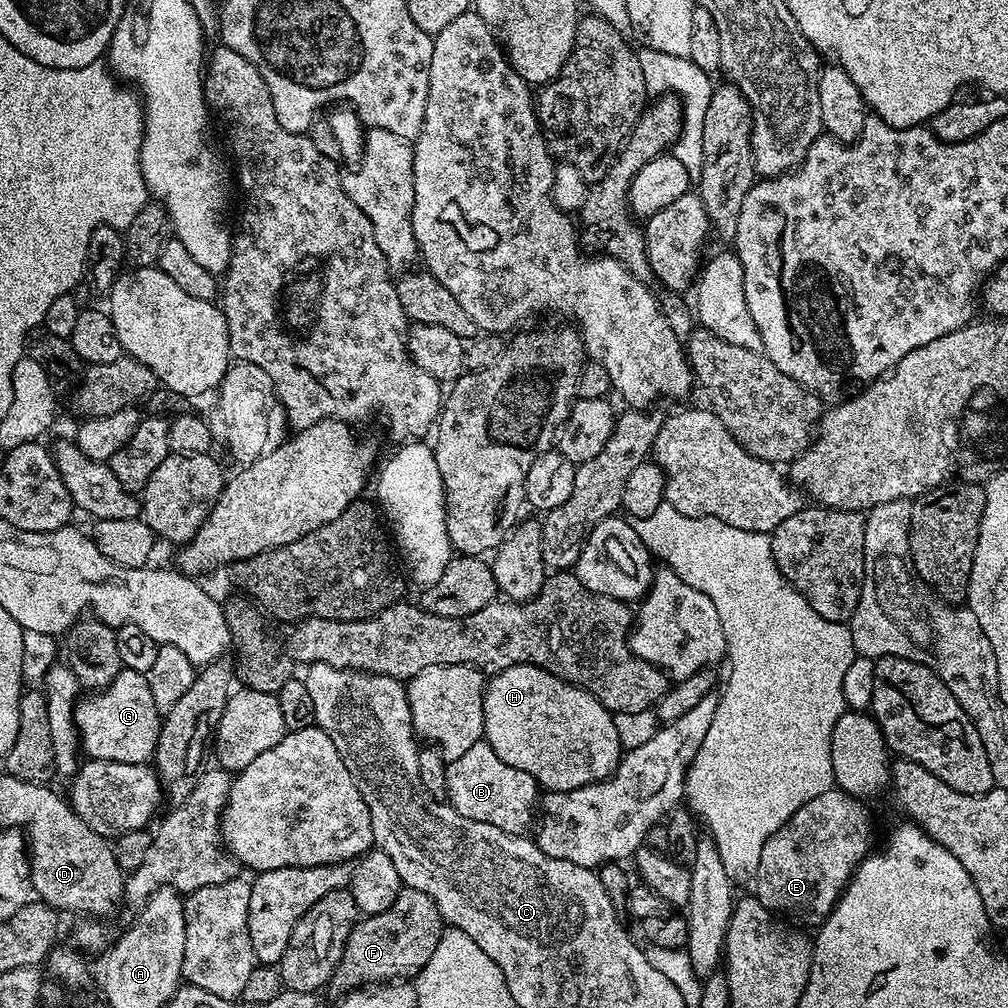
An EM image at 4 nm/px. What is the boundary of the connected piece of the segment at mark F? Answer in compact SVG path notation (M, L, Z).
M401 887L396 901L382 914L357 919L334 970L330 988L347 994L365 986L400 982L415 977L430 962L446 925L435 902L422 890Z

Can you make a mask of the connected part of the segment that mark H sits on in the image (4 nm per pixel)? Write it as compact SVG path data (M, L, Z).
M515 664L509 668L503 668L501 672L495 673L487 681L484 689L484 734L483 739L488 741L494 754L502 758L510 766L518 770L526 770L535 778L537 785L548 792L569 792L575 788L581 788L587 784L595 784L597 780L606 780L616 771L616 765L620 762L622 747L619 742L618 730L615 728L613 713L602 706L602 702L595 700L585 688L575 688L573 684L568 684L564 680L559 680L554 674L550 674L545 668L538 667L537 664Z

